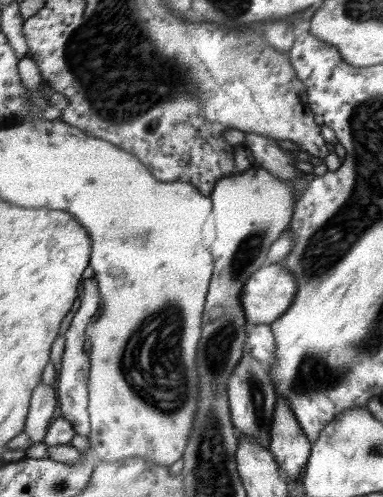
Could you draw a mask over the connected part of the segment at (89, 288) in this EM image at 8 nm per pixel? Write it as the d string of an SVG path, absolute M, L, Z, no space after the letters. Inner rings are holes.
M94 276L86 280L84 284L84 296L76 316L72 318L72 324L68 326L64 334L64 353L62 353L61 367L57 375L57 383L54 386L58 393L58 402L62 418L72 424L74 431L83 437L91 433L91 422L89 420L88 404L88 384L90 360L88 357L87 340L85 339L85 328L92 323L92 316L96 316L98 307L101 304L100 292L98 292L98 282Z

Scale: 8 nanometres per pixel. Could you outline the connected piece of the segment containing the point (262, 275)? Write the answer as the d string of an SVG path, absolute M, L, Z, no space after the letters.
M281 263L263 264L244 282L240 301L249 324L269 325L291 308L296 279Z

